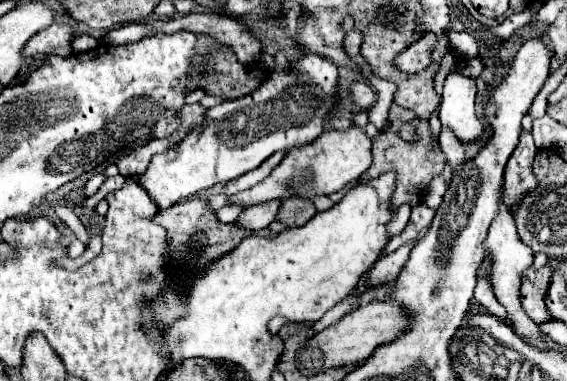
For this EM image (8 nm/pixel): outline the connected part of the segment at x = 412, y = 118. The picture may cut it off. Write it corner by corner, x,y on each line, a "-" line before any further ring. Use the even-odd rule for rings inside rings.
392,104
390,106
390,112
388,112
388,124
384,130
376,132
376,136
372,138
372,166
364,172
364,176
360,178
362,182
366,180
372,180
374,176
380,176
384,174
386,170
394,170
398,176
396,176
396,190
394,190
394,206
400,206
400,204
410,204
412,198
414,198
414,204
422,202
422,194
424,194
424,188
430,184
430,180
434,176
438,176
446,166
446,158
444,158
444,152
440,150
440,144
432,144
432,130
430,130
430,124
426,120
420,120
416,116
416,112
412,110
404,110
400,108
398,104
-
404,122
412,122
416,124
418,128
418,134
420,134
420,140
414,142
414,144
408,144
404,140
398,138
398,130

